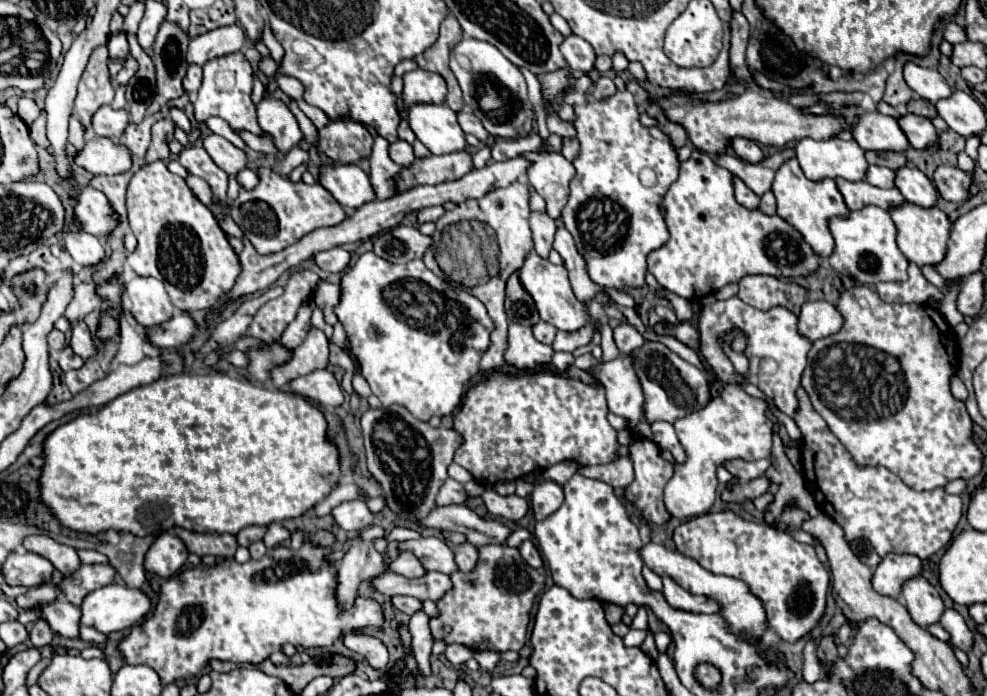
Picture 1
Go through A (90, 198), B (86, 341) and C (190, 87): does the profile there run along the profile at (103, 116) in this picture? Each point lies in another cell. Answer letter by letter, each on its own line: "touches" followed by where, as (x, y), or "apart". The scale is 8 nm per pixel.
A: apart
B: apart
C: apart

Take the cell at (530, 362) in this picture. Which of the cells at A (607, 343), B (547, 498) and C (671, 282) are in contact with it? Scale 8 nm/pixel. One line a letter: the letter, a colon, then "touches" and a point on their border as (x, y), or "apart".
A: apart
B: apart
C: apart

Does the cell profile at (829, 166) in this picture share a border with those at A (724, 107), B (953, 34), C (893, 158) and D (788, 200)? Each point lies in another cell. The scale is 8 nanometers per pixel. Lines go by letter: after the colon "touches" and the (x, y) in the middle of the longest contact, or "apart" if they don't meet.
A: touches (815, 138)
B: apart
C: touches (865, 158)
D: touches (806, 176)

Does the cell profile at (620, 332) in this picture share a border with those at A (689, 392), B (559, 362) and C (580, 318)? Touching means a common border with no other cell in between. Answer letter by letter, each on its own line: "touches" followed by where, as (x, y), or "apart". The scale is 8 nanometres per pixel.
A: touches (639, 348)
B: apart
C: apart

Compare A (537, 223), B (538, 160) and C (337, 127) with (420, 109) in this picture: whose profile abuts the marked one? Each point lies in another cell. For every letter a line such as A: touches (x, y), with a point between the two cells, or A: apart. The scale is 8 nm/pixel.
A: apart
B: apart
C: apart

